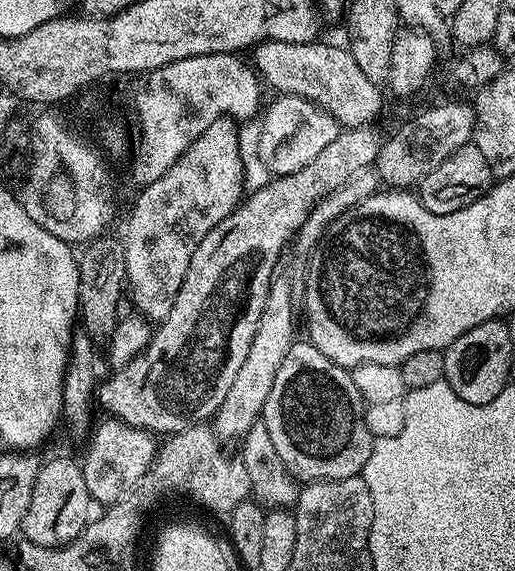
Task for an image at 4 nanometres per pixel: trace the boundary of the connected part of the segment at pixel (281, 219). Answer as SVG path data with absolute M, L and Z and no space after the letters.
M371 125L339 130L336 141L329 143L316 161L304 165L304 169L295 175L280 175L271 178L263 187L253 188L230 215L211 229L192 255L172 311L153 328L149 345L131 363L117 368L111 379L101 380L96 403L107 411L107 416L155 436L169 437L189 427L205 424L217 414L248 354L260 313L266 304L270 281L276 275L274 266L278 263L278 254L291 246L302 222L324 196L332 193L332 189L340 189L352 173L358 173L377 160L384 135L376 128Z

